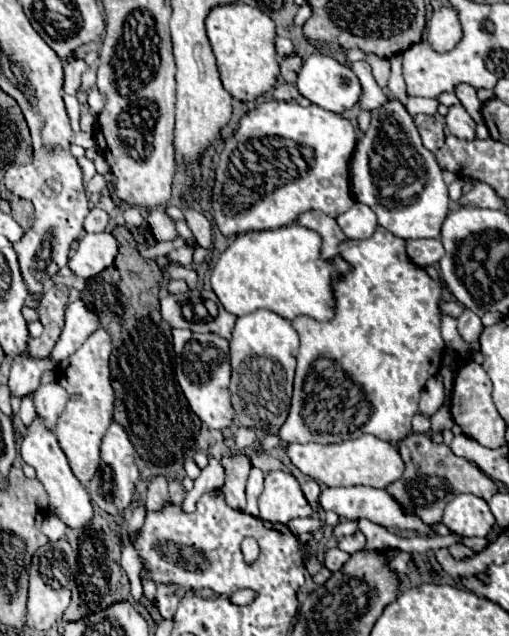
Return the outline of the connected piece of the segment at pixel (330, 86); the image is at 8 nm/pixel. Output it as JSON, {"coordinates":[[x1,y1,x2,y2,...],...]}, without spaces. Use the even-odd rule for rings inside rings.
{"coordinates":[[314,53,304,61,296,87,306,99,310,99,312,103,316,103,332,113,344,113,344,111,352,109,362,95,362,85,358,81,358,77,354,75,354,71,346,65,340,65,332,57,326,57,320,53]]}

